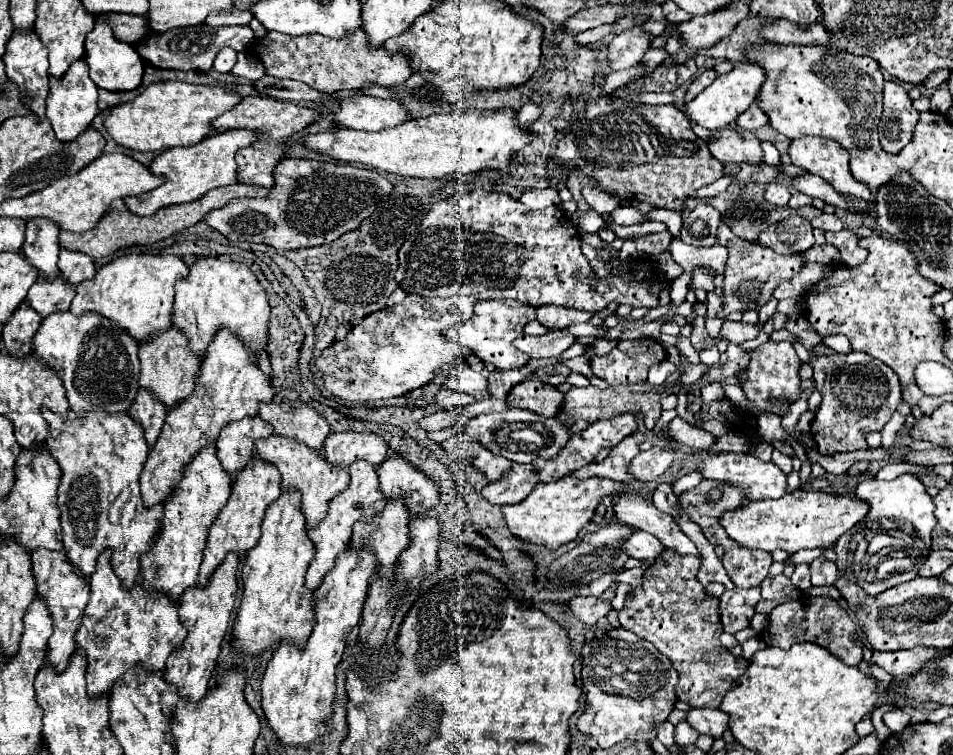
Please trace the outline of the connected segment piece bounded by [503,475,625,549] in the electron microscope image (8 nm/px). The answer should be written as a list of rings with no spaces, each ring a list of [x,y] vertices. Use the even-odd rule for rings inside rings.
[[[573,475],[561,477],[551,483],[539,483],[527,499],[515,505],[503,505],[503,515],[507,521],[507,527],[513,535],[527,539],[537,545],[545,545],[549,549],[557,549],[573,539],[577,539],[577,533],[591,523],[595,517],[597,505],[611,495],[619,495],[625,491],[625,483],[611,481],[611,479],[585,479],[579,481]]]

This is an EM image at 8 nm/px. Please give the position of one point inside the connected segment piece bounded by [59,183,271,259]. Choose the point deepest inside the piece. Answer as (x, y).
(121, 228)

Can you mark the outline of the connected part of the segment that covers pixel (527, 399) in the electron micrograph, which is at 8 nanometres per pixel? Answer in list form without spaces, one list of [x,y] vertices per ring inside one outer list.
[[[527,379],[515,385],[507,401],[511,407],[529,409],[541,413],[543,417],[557,417],[559,409],[563,409],[563,393],[557,387],[535,379]]]

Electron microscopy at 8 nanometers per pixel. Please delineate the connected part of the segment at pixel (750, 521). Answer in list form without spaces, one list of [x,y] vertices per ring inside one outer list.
[[[795,489],[793,493],[783,495],[781,499],[763,499],[763,501],[751,501],[735,511],[727,511],[721,517],[721,525],[727,531],[731,539],[741,543],[743,547],[749,549],[765,549],[765,551],[775,551],[783,549],[787,553],[797,553],[801,549],[821,549],[827,545],[833,545],[843,533],[847,533],[853,525],[857,525],[863,517],[867,515],[867,503],[859,501],[857,497],[851,495],[833,495],[825,491],[813,491],[813,489]]]

